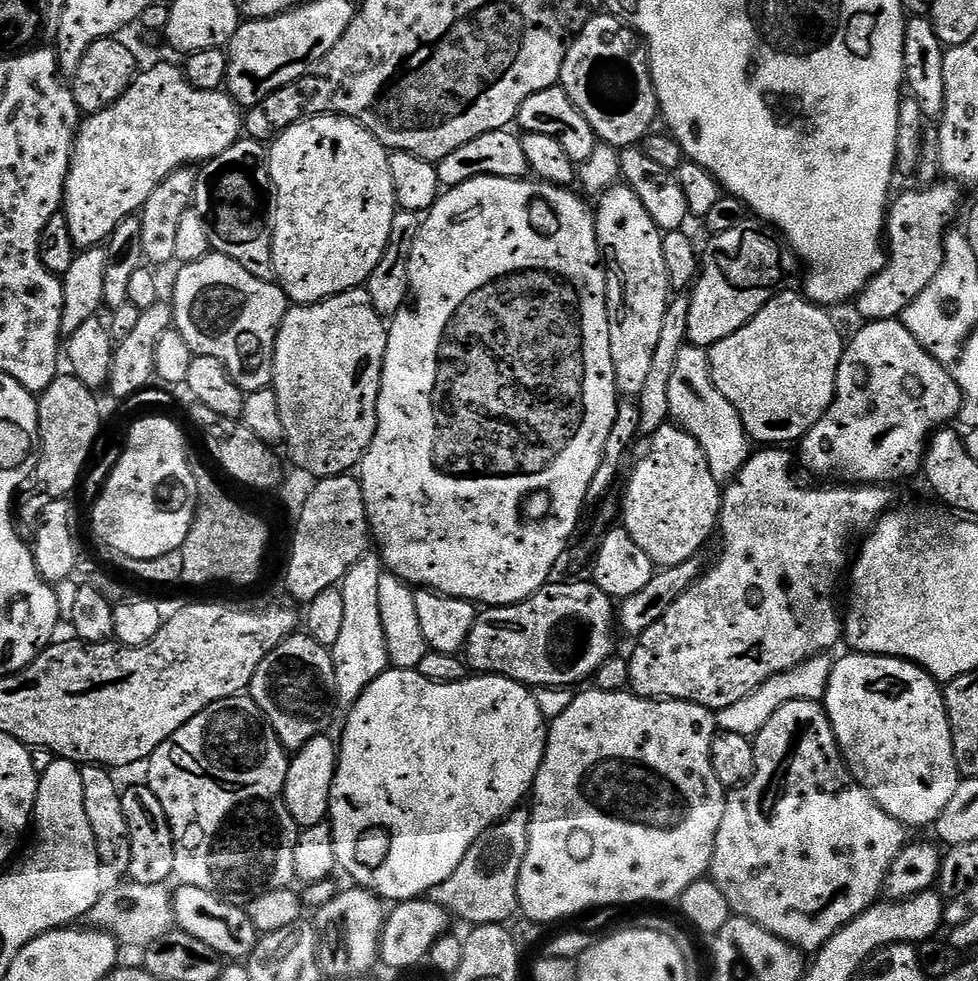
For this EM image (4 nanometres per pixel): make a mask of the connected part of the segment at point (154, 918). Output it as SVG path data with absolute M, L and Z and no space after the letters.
M128 882L125 888L116 888L113 892L112 889L105 891L100 901L88 911L86 917L87 927L112 936L116 939L117 944L123 946L125 949L142 948L141 950L148 950L160 944L161 941L167 940L176 928L176 915L174 914L174 906L172 905L173 895L173 889L168 884L146 886L145 884Z

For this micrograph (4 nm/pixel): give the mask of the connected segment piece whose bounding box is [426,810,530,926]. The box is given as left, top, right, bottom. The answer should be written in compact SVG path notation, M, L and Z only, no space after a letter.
M517 810L511 812L507 819L501 821L496 825L495 828L491 829L483 838L477 840L476 844L472 849L468 851L466 854L466 858L462 858L462 862L456 868L456 872L454 874L450 874L450 878L446 878L446 882L442 882L438 886L434 886L428 893L426 894L427 899L432 900L438 906L442 906L449 912L453 917L456 916L460 920L469 920L469 925L479 926L481 924L502 924L507 925L509 923L508 919L511 918L512 915L517 915L518 909L520 907L520 903L518 902L518 874L522 874L522 862L526 858L526 850L528 849L528 835L530 834L530 826L528 825L528 821L530 819L529 813L524 810Z

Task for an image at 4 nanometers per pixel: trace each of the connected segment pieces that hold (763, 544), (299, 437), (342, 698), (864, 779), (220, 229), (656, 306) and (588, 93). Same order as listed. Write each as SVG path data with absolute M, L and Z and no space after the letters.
M768 446L763 450L758 450L749 457L747 463L744 464L744 468L737 476L733 476L730 483L723 489L722 499L720 502L720 523L718 525L719 535L724 535L724 549L720 552L720 561L713 566L712 569L705 571L701 575L700 579L696 581L696 584L686 590L686 594L682 594L682 598L678 598L678 602L674 602L674 606L670 606L670 610L666 610L666 614L662 614L662 618L658 622L654 622L654 626L650 626L650 630L646 630L642 635L635 641L636 649L633 650L632 656L628 660L628 669L630 670L630 678L628 679L631 691L638 696L645 696L648 700L685 700L691 704L697 704L703 708L709 710L719 710L726 706L734 706L734 702L742 702L742 698L746 698L754 690L758 690L758 686L762 686L770 678L774 678L778 674L783 672L789 672L794 670L799 664L804 664L807 660L813 660L816 656L823 656L831 653L831 648L836 643L841 643L842 640L842 612L836 609L836 583L840 580L840 575L845 575L846 569L850 564L850 552L848 556L848 539L851 538L855 532L859 534L867 533L869 530L875 528L876 521L881 516L885 515L893 507L892 496L887 491L889 490L884 486L840 486L844 488L803 488L802 485L796 481L796 476L792 473L792 460L787 456L785 449L780 446Z
M363 287L352 288L349 292L343 292L337 296L331 296L329 300L323 300L317 304L301 304L289 307L280 324L276 335L276 353L272 359L271 389L278 398L278 411L282 413L282 426L284 427L284 444L288 448L288 456L294 465L312 475L315 479L341 476L353 471L363 460L368 452L370 442L376 433L376 419L378 418L378 394L382 382L382 370L386 358L386 346L388 345L388 329L385 317L380 316L370 302L370 294Z
M368 552L351 567L340 583L342 598L345 599L345 620L341 635L330 651L335 664L337 711L342 714L347 714L356 705L370 682L387 671L390 664L379 613L379 579L383 571L379 555Z
M847 655L833 663L828 689L822 701L845 764L853 778L868 791L870 798L874 798L877 806L886 810L886 814L894 817L899 824L909 829L920 828L923 824L935 825L942 810L950 806L950 798L954 798L962 779L956 765L941 685L923 668L908 660L893 656Z
M251 138L237 140L230 150L207 161L196 177L194 210L202 222L206 222L211 251L234 258L238 266L250 270L254 278L263 280L272 280L276 275L270 219L271 191L268 148Z
M613 186L599 197L595 205L596 241L606 257L606 268L614 281L614 296L620 299L614 315L609 319L610 358L614 358L617 393L628 398L639 397L650 366L654 363L654 350L662 331L662 318L666 310L672 283L666 270L666 257L662 255L662 231L655 224L642 199L627 186Z
M611 14L600 15L593 15L592 19L586 22L586 26L568 48L559 87L563 88L570 102L574 102L582 118L590 122L590 126L596 131L597 141L617 150L634 148L653 131L652 123L658 120L656 87L648 65L648 50L643 39L624 21Z

